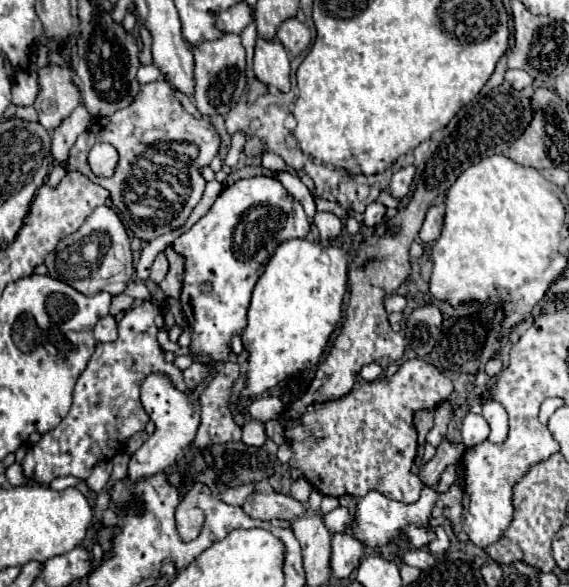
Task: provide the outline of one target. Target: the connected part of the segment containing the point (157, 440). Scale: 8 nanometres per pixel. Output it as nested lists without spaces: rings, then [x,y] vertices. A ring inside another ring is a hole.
[[[210,368],[210,376],[200,384],[198,390],[192,392],[192,396],[188,398],[184,392],[180,392],[178,388],[174,388],[169,378],[161,373],[151,373],[142,380],[142,390],[140,390],[140,400],[142,406],[146,410],[146,414],[150,416],[150,420],[156,424],[156,432],[142,444],[142,448],[138,452],[132,454],[130,464],[128,464],[128,478],[138,482],[144,480],[148,476],[154,476],[158,472],[164,472],[166,468],[170,468],[178,456],[184,452],[186,446],[192,444],[198,424],[200,424],[200,408],[198,408],[198,396],[202,392],[202,388],[212,380],[214,370]]]

